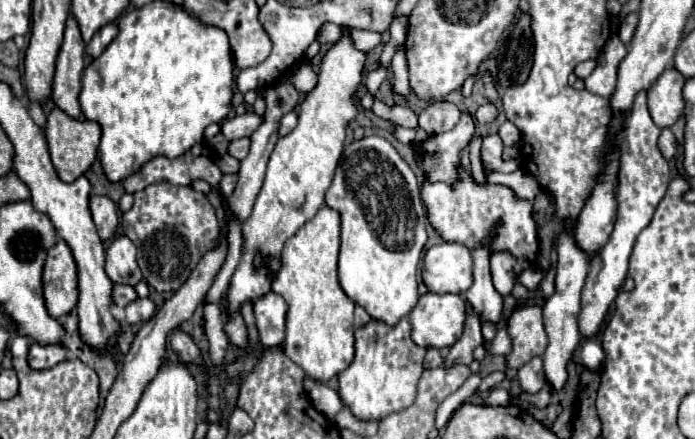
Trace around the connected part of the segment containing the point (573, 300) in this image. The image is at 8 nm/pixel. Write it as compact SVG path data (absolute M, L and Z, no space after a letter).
M561 235L557 241L557 277L555 277L555 293L549 297L549 301L543 307L543 323L549 337L549 345L543 353L543 371L547 381L555 391L561 391L567 381L567 361L571 359L575 347L581 343L581 331L579 331L579 313L581 313L581 291L587 279L589 271L589 257L575 247L573 237Z

